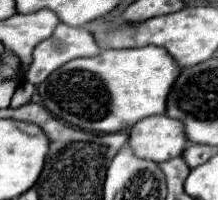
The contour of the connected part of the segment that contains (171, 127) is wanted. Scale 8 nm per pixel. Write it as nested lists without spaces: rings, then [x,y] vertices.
[[[161,114],[153,118],[143,118],[129,132],[127,146],[137,154],[137,158],[149,158],[151,162],[165,162],[169,158],[181,156],[187,138],[181,122]]]

